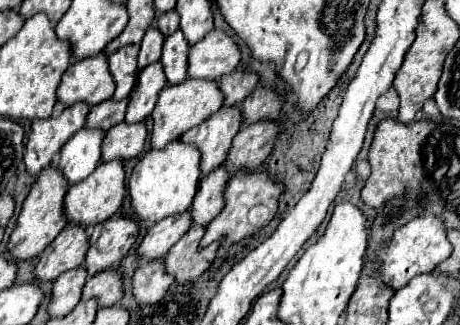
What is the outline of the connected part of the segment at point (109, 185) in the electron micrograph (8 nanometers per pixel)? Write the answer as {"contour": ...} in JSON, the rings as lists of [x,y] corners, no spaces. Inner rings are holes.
{"contour":[[[113,160],[113,162],[103,162],[95,168],[95,172],[85,178],[83,182],[77,182],[75,186],[71,186],[65,194],[65,218],[69,224],[77,224],[77,226],[95,226],[99,222],[105,222],[107,218],[111,218],[121,202],[125,198],[125,170],[123,170],[123,162]]]}

